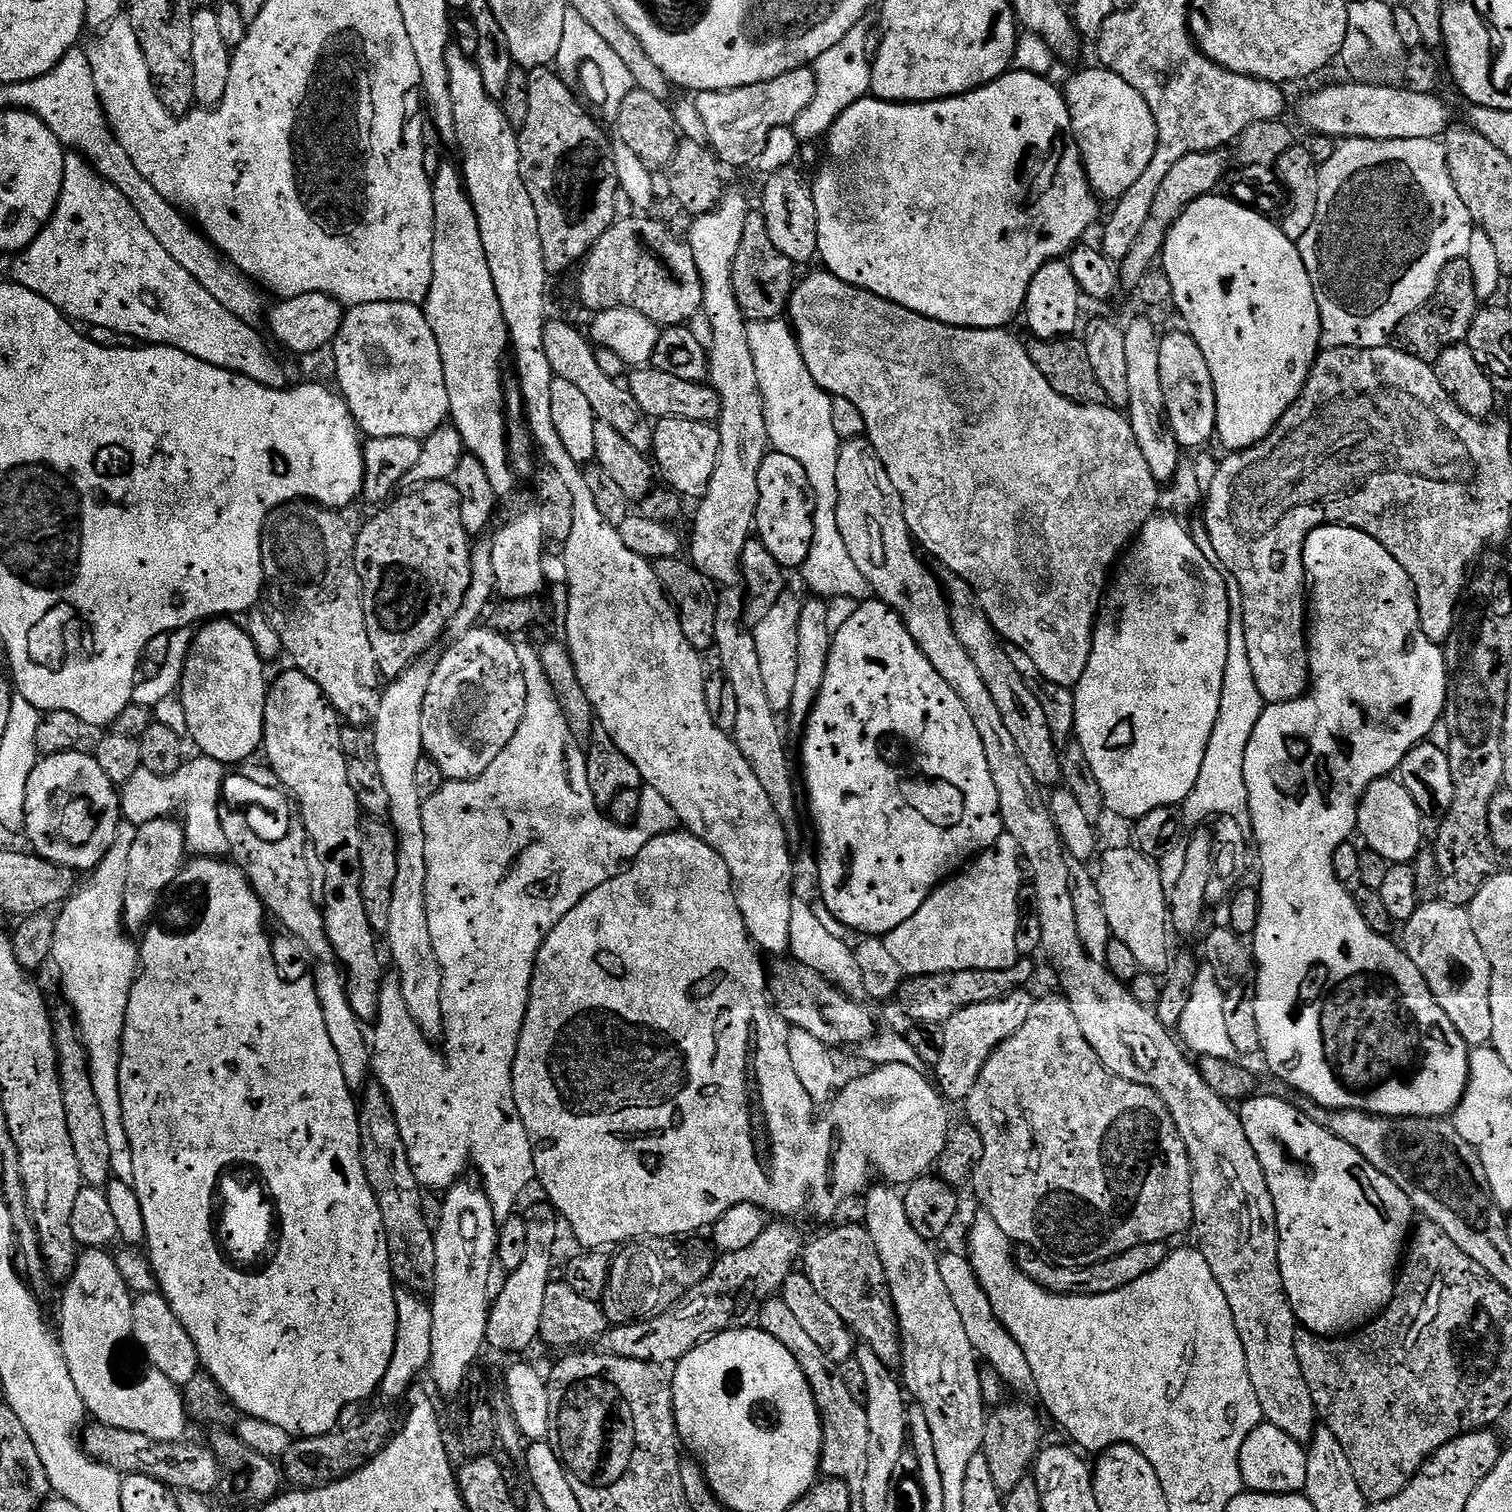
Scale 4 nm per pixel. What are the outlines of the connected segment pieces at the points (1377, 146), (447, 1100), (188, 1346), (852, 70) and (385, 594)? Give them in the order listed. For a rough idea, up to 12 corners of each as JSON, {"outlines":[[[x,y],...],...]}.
{"outlines":[[[1439,139],[1340,140],[1298,241],[1324,348],[1467,257]],[[540,649],[526,714],[424,802],[444,1060],[370,1040],[421,1189],[536,1180],[512,1067],[552,927],[640,853]],[[159,1291],[133,1299],[132,1336],[177,1386],[198,1350]],[[868,15],[816,57],[814,100],[790,126],[802,142],[872,90]],[[452,483],[356,532],[384,678],[449,631],[473,545]]]}

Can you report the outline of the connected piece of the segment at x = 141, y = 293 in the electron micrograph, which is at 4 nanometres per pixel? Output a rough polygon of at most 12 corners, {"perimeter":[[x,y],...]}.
{"perimeter":[[65,155],[11,279],[84,326],[267,388],[284,368]]}

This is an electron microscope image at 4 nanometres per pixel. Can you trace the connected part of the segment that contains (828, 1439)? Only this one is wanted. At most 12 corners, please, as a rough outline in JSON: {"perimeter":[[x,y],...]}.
{"perimeter":[[783,1298],[758,1324],[794,1354],[822,1426],[820,1472],[866,1478],[870,1422]]}

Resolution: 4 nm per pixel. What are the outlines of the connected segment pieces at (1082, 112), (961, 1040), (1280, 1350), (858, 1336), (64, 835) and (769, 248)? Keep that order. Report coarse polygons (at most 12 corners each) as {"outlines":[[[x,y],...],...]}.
{"outlines":[[[1106,67],[1062,91],[1090,186],[1115,202],[1150,166],[1146,98]],[[1017,990],[966,1006],[943,1024],[934,1080],[967,1101],[982,1066],[1030,1018]],[[867,438],[838,530],[962,698],[1040,947],[1106,1070],[1166,1102],[1264,1420],[1307,1446],[1274,1198],[1239,1111],[1078,938],[1069,857]],[[859,1223],[809,1239],[802,1271],[857,1341],[901,1367],[900,1323]],[[95,755],[37,759],[23,831],[83,874],[122,825]],[[749,211],[734,258],[734,298],[749,322],[781,319],[798,283]]]}

